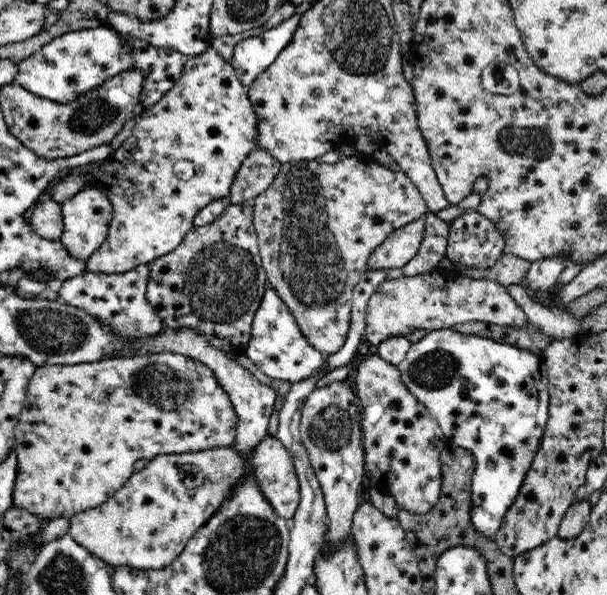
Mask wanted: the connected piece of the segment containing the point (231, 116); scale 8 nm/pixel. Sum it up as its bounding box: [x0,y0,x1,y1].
[52,47,260,273]

